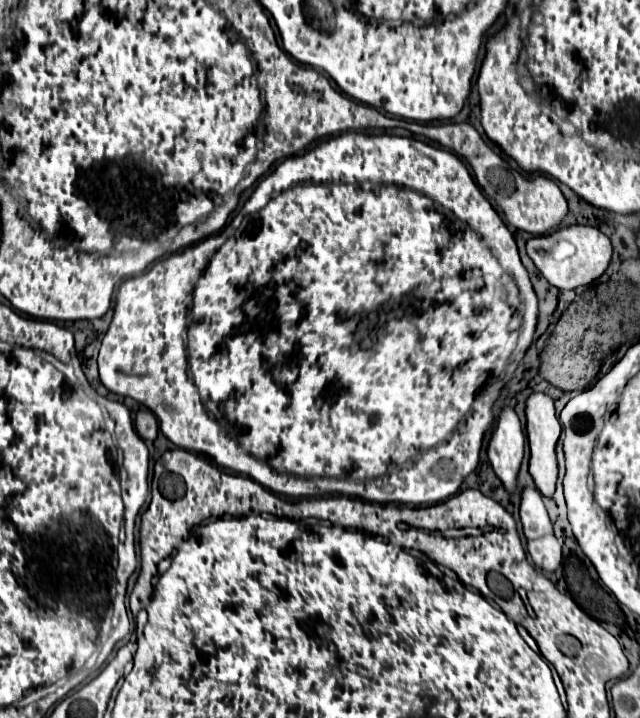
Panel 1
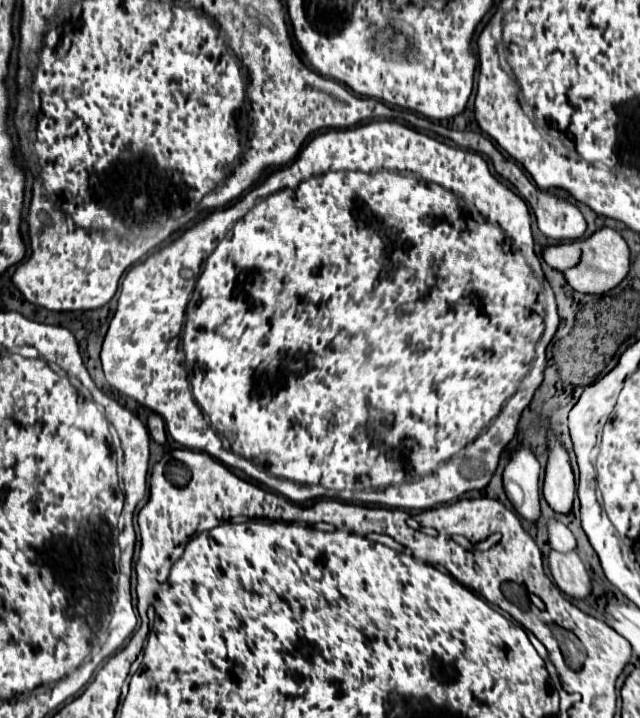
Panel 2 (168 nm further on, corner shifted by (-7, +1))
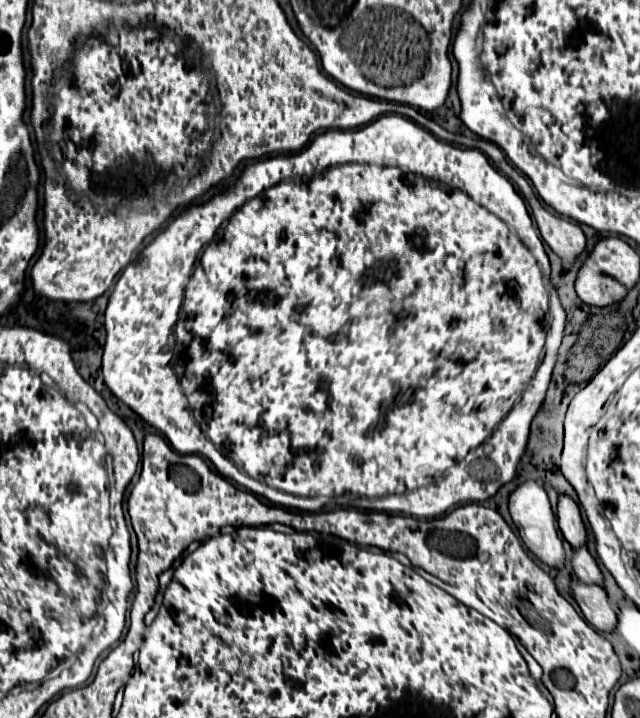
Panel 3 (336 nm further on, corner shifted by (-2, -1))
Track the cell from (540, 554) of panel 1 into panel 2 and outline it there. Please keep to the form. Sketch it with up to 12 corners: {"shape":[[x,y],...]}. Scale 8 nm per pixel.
{"shape":[[549,553],[557,587],[573,599],[591,595],[577,553]]}

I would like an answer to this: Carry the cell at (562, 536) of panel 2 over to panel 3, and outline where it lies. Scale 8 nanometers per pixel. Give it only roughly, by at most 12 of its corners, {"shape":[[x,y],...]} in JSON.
{"shape":[[574,547],[572,571],[584,583],[602,585],[602,573],[586,547]]}

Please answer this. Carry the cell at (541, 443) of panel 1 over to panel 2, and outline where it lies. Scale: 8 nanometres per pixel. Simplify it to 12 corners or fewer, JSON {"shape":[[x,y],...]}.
{"shape":[[551,435],[543,497],[569,515],[575,499],[567,451]]}

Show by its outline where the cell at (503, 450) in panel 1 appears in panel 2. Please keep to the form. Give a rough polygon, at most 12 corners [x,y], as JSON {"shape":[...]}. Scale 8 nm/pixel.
{"shape":[[517,449],[503,473],[515,511],[541,517],[539,461]]}

